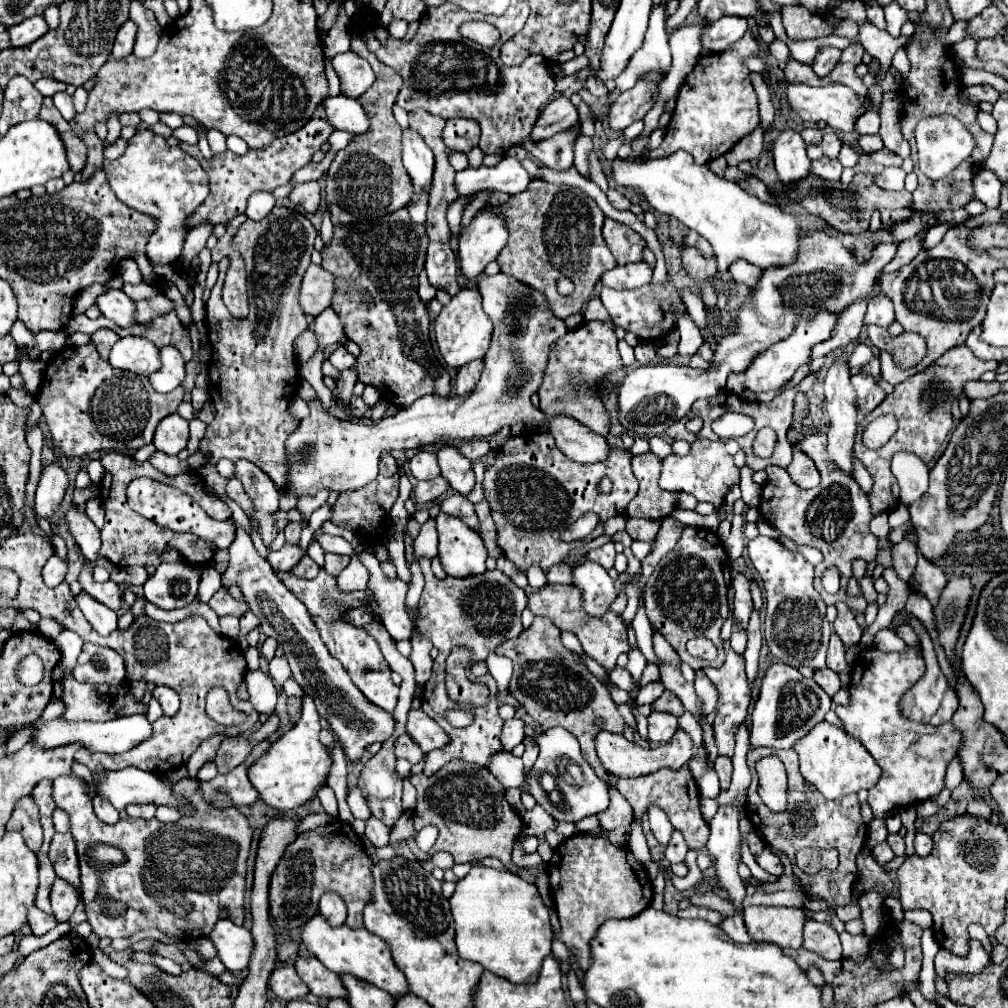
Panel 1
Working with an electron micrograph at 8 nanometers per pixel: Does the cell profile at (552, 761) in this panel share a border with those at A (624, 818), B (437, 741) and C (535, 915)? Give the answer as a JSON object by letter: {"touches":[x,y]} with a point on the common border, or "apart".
{"A":{"touches":[608,801]},"B":"apart","C":"apart"}

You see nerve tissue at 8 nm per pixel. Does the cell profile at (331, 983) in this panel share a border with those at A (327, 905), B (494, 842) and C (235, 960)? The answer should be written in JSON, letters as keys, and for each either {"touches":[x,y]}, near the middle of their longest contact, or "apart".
{"A":"apart","B":"apart","C":"apart"}

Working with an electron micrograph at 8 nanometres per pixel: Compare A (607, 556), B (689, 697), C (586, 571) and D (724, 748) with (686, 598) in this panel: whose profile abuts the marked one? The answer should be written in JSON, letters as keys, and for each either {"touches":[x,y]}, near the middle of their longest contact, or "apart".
{"A":"apart","B":{"touches":[669,643]},"C":"apart","D":{"touches":[711,667]}}

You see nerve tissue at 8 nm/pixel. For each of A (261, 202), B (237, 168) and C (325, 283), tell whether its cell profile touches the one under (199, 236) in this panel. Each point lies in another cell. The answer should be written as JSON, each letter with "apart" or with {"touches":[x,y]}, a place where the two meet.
{"A":"apart","B":{"touches":[201,222]},"C":"apart"}

